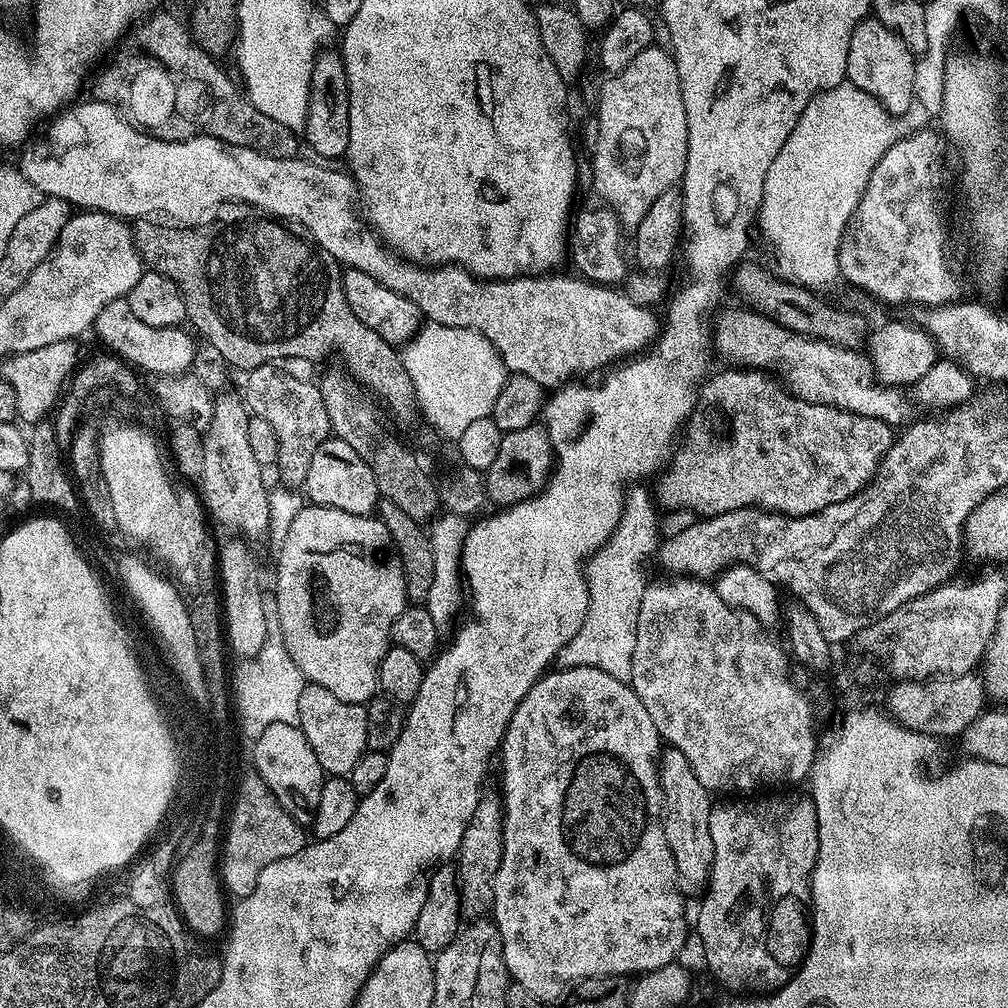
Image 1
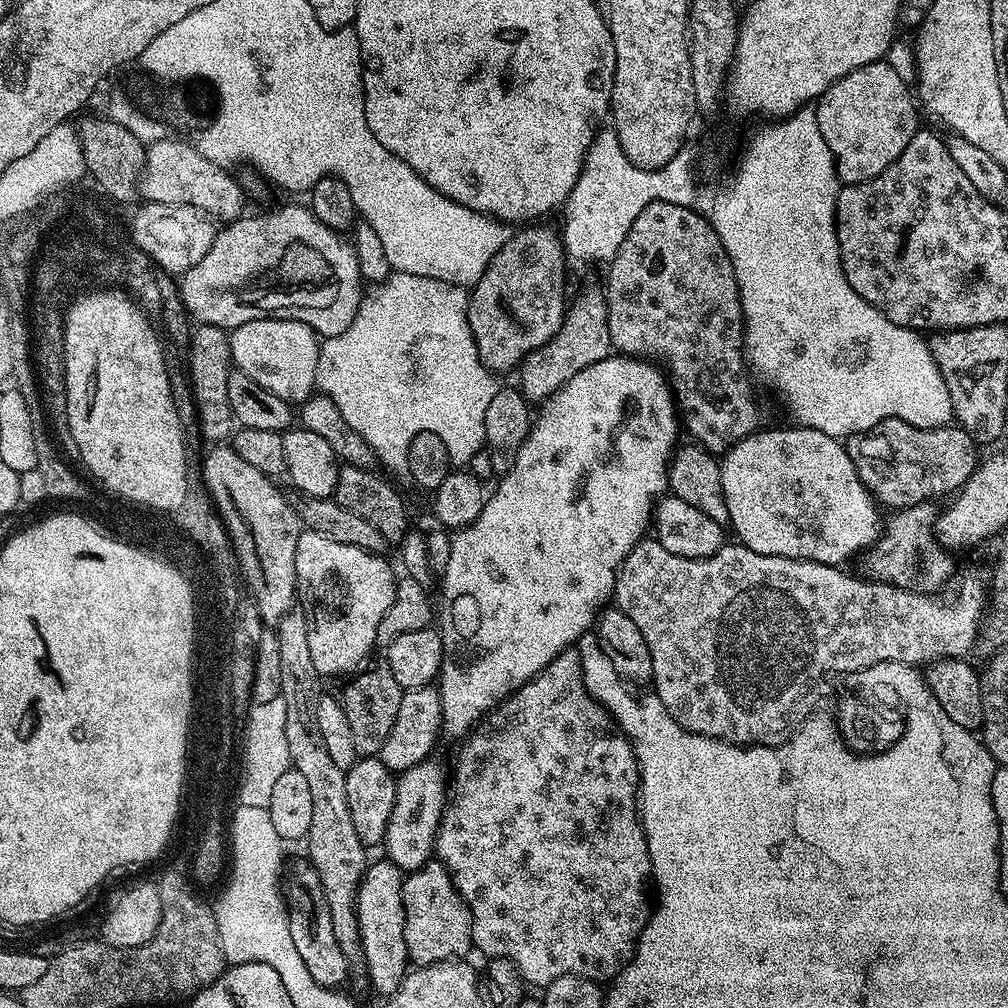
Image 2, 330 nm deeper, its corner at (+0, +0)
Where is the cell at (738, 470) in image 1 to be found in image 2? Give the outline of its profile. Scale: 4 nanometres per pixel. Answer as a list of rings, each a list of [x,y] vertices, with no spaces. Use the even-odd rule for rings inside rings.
[[[884,420],[869,432],[847,437],[846,447],[858,470],[858,478],[862,478],[862,482],[871,490],[872,495],[885,509],[888,507],[888,510],[913,508],[915,504],[926,504],[936,498],[932,496],[947,497],[955,493],[972,477],[978,463],[976,441],[972,440],[970,434],[966,434],[966,430],[959,426],[934,429],[912,428],[901,420]]]

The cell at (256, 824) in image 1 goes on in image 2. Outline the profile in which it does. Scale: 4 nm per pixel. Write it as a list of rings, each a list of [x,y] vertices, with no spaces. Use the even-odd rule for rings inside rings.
[[[311,863],[296,864],[292,868],[292,877],[286,880],[286,907],[290,939],[298,949],[302,962],[306,962],[306,970],[314,980],[327,988],[339,989],[340,983],[348,976],[350,962],[342,954],[342,946],[338,946],[338,938],[334,938],[334,926],[330,919],[330,906],[326,906],[326,894],[322,894],[322,882],[312,869]]]

